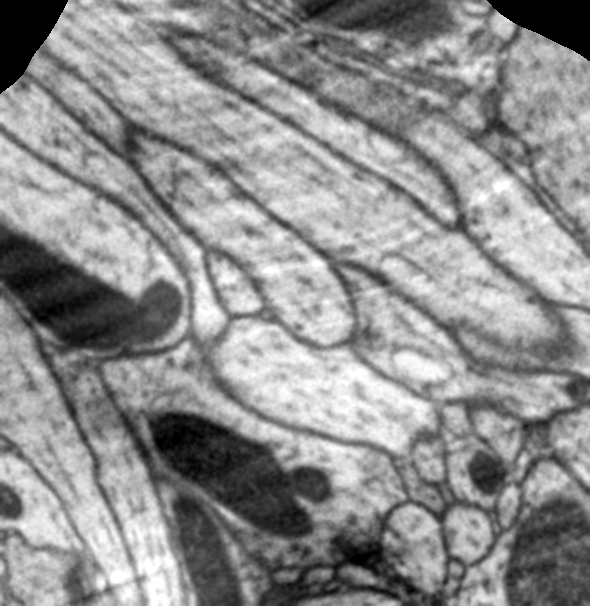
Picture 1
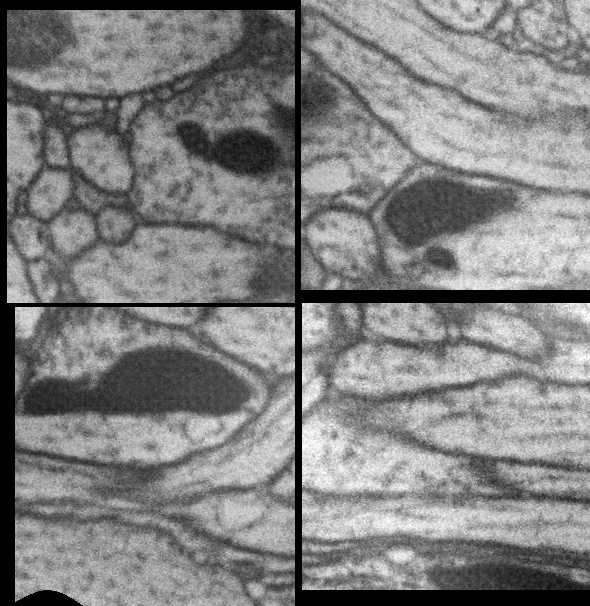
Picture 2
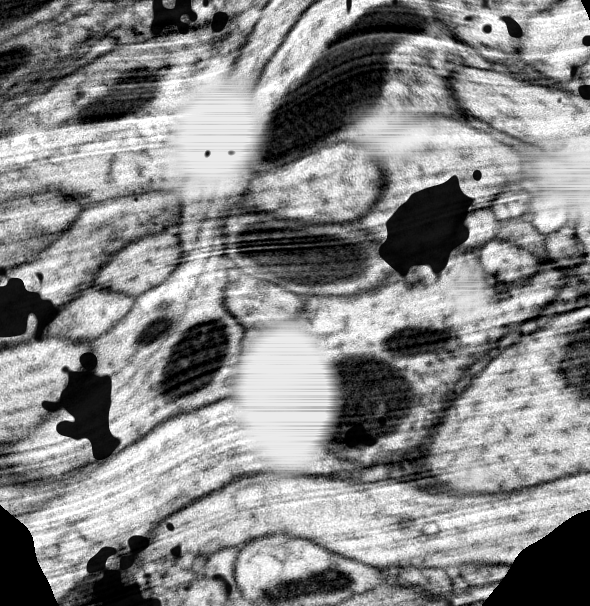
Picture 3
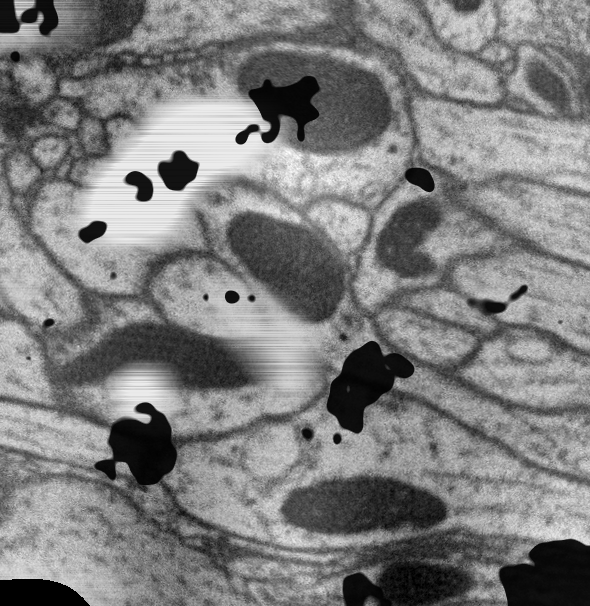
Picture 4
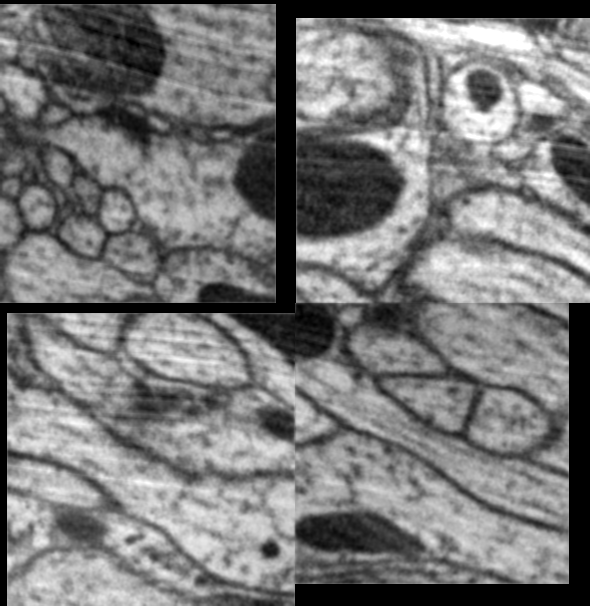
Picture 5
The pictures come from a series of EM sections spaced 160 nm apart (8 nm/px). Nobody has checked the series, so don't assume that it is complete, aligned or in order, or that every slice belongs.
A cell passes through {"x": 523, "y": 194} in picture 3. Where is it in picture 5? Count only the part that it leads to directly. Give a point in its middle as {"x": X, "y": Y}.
{"x": 85, "y": 237}

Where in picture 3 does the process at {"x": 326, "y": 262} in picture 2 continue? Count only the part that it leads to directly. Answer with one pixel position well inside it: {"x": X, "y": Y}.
{"x": 259, "y": 303}

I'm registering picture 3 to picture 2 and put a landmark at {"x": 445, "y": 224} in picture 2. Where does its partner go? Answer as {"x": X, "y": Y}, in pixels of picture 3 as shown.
{"x": 157, "y": 369}

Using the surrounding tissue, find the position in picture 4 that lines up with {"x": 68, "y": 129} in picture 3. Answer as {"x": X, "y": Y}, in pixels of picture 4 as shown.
{"x": 412, "y": 497}

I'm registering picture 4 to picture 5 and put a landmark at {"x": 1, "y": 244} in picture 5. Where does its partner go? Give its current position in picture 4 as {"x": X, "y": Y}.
{"x": 5, "y": 179}

